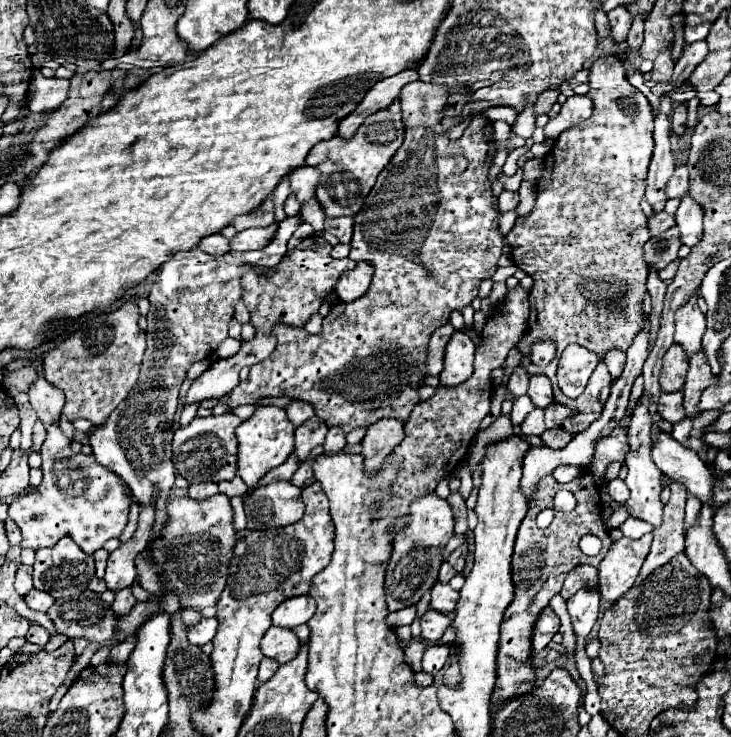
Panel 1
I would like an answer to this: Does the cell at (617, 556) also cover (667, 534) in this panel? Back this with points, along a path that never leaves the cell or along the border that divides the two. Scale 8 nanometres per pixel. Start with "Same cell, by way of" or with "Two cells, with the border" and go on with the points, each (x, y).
Two cells, with the border (634, 586), (636, 577), (639, 575), (640, 569), (650, 552), (653, 541), (652, 532)

